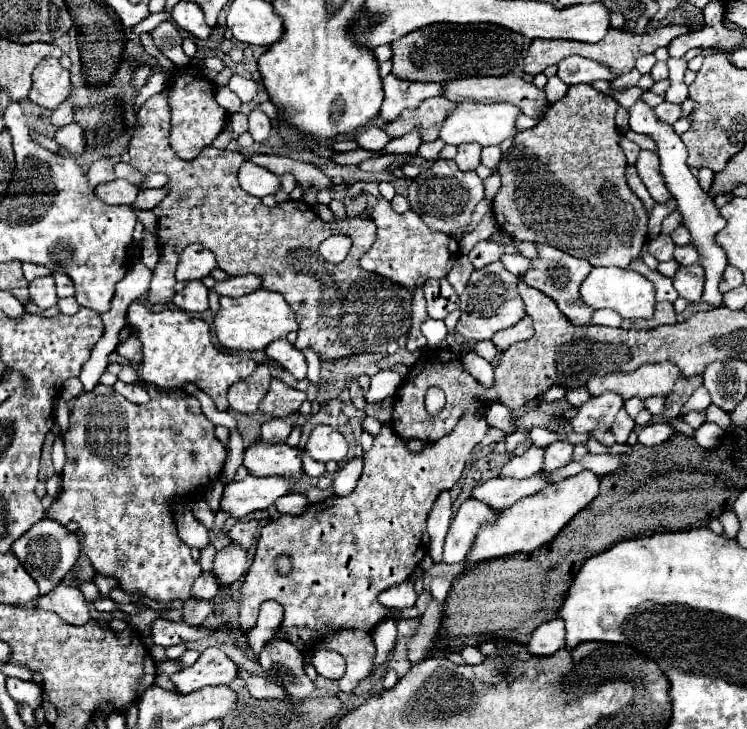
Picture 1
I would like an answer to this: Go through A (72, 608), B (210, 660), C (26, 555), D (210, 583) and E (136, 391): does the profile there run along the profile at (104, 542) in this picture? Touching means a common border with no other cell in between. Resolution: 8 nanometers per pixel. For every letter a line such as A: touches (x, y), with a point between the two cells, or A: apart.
A: apart
B: apart
C: touches (54, 520)
D: touches (193, 584)
E: touches (127, 399)

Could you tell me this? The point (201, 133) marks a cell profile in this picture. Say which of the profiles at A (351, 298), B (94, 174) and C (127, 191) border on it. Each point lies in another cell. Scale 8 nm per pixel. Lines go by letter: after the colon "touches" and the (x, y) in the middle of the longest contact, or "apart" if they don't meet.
A: touches (169, 134)
B: apart
C: apart

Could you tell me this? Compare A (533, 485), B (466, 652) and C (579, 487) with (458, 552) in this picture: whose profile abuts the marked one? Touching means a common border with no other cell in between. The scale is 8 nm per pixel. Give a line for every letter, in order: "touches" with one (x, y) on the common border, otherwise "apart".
A: touches (484, 503)
B: apart
C: touches (475, 535)

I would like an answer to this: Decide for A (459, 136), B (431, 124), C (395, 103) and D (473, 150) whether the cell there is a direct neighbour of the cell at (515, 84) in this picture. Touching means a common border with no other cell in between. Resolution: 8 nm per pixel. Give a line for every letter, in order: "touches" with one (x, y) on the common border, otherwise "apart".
A: touches (493, 103)
B: touches (450, 98)
C: touches (444, 88)
D: apart

